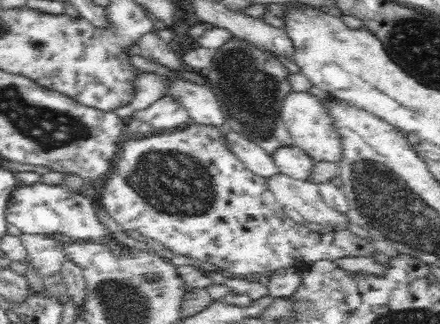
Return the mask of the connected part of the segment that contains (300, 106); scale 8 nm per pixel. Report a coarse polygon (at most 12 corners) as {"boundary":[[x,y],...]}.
{"boundary":[[290,90],[280,118],[296,148],[340,161],[340,140],[316,96]]}

